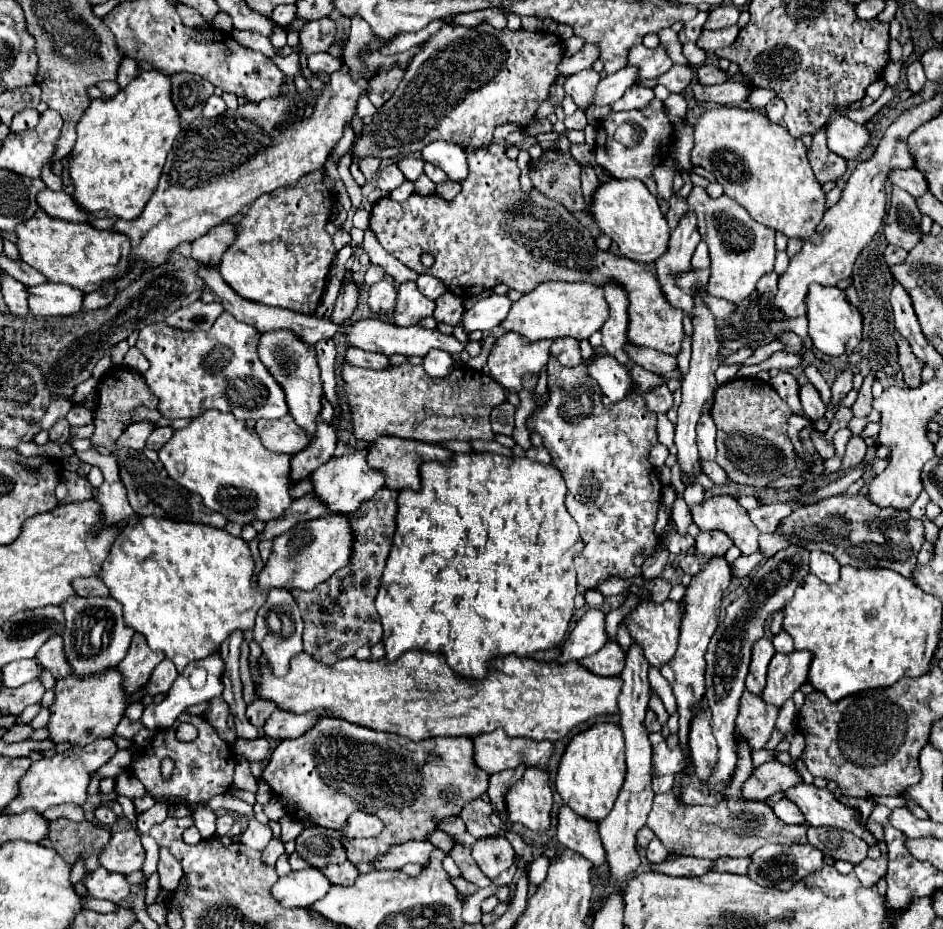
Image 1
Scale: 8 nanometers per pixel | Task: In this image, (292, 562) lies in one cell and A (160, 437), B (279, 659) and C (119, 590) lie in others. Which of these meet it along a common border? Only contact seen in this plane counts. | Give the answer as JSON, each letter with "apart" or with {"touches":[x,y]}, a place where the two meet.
{"A":"apart","B":{"touches":[279,588]},"C":{"touches":[260,587]}}

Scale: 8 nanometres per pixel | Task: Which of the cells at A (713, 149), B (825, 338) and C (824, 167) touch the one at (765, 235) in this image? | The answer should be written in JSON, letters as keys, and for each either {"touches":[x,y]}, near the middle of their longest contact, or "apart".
{"A":{"touches":[749,213]},"B":"apart","C":"apart"}

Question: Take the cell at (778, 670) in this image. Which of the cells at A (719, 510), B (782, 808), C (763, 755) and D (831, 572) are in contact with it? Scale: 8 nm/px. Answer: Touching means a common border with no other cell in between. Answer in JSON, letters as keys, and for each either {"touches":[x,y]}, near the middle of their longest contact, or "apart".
{"A":"apart","B":"apart","C":"apart","D":"apart"}

